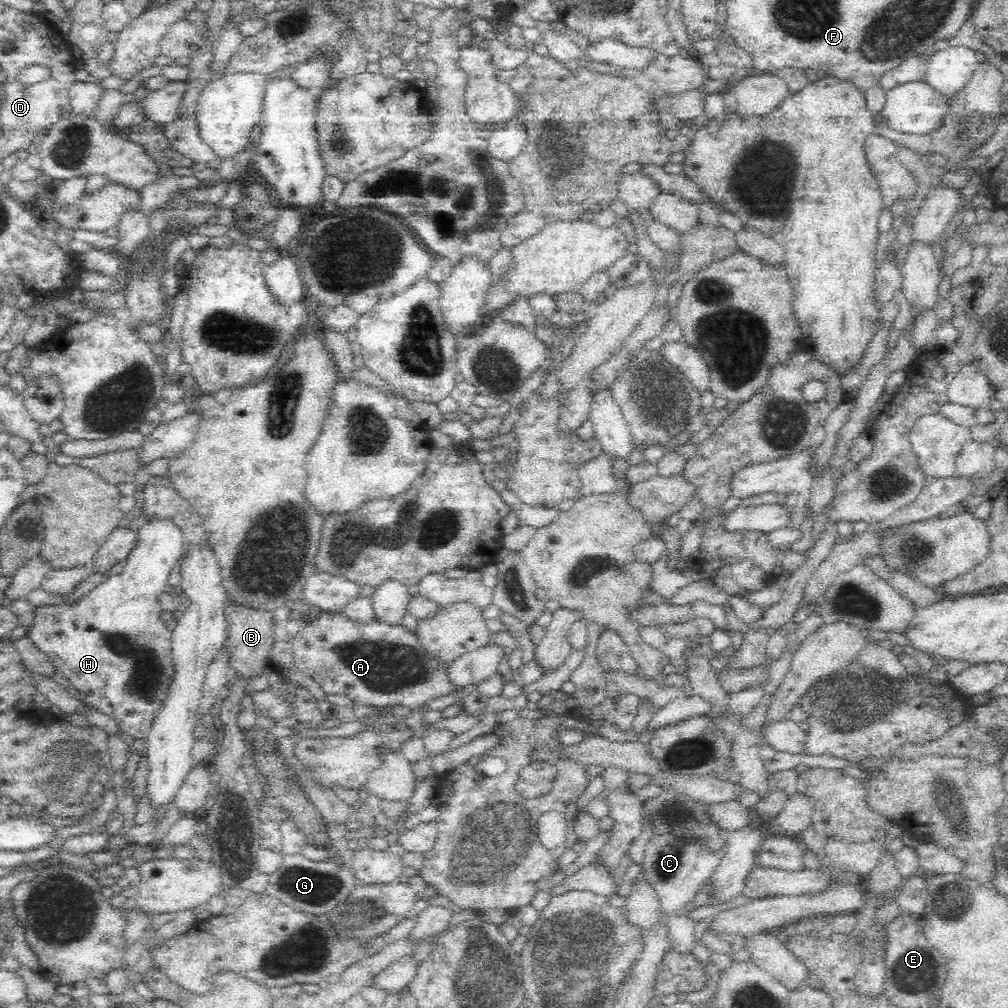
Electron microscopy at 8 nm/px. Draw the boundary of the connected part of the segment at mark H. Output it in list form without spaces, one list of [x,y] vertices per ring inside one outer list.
[[[160,520],[160,521],[148,521],[145,525],[137,530],[138,541],[136,542],[136,547],[132,549],[132,552],[128,555],[125,561],[125,566],[120,572],[120,574],[111,575],[106,582],[102,582],[100,586],[94,587],[86,595],[73,603],[60,603],[59,605],[42,605],[38,606],[34,610],[33,624],[27,630],[27,636],[32,640],[32,643],[38,648],[42,653],[44,653],[48,659],[52,662],[52,666],[62,672],[62,676],[70,682],[70,686],[74,690],[78,690],[83,696],[83,700],[93,706],[96,710],[99,710],[102,714],[107,714],[114,719],[117,724],[117,728],[122,732],[127,739],[145,739],[149,730],[152,728],[152,722],[154,718],[157,718],[156,714],[162,710],[168,698],[168,692],[172,687],[172,682],[174,682],[174,665],[173,665],[173,639],[174,633],[167,629],[166,624],[162,622],[160,615],[160,603],[159,600],[161,596],[169,591],[168,579],[170,578],[171,571],[179,564],[181,558],[183,557],[184,542],[182,541],[182,533],[180,529],[174,526],[172,521]]]

